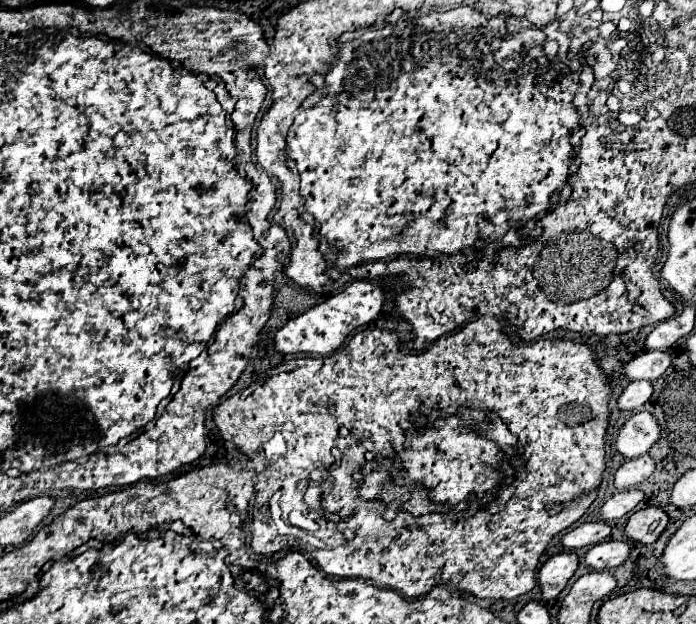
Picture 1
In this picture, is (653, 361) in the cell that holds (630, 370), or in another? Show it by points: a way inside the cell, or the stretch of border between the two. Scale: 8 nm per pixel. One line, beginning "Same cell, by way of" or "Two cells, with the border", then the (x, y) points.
Same cell, by way of (641, 368)

